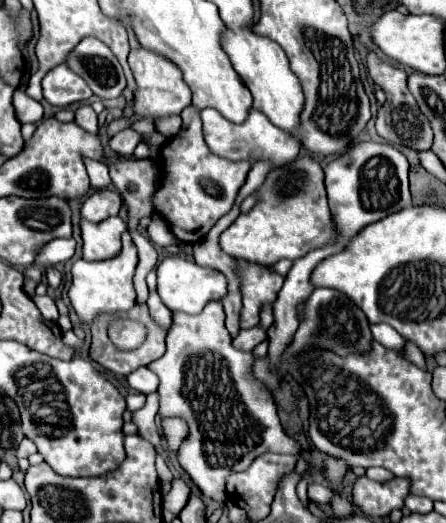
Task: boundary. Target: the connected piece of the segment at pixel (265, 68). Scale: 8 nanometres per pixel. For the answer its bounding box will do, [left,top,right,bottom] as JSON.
[221,26,303,136]

